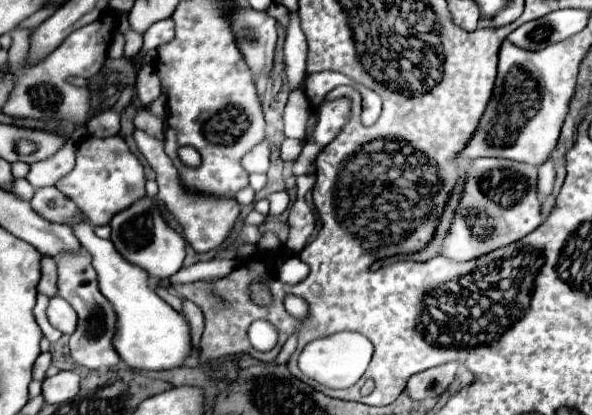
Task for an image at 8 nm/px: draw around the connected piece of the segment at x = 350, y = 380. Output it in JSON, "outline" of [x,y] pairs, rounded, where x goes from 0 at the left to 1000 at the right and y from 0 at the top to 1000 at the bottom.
{"outline":[[[576,798],[576,802],[563,802],[556,812],[542,812],[525,822],[505,855],[505,889],[515,908],[559,933],[559,937],[586,937],[593,933],[600,918],[610,913],[610,904],[617,899],[623,870],[630,855],[630,831],[627,822],[600,798]]]}

